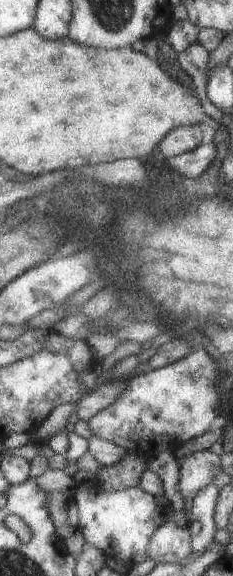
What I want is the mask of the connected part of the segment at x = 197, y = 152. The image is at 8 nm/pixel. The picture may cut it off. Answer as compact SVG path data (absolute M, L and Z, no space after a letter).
M211 143L201 144L197 149L191 150L189 153L170 157L169 159L160 157L159 154L154 155L154 158L164 159L167 167L177 174L186 178L194 178L200 176L212 164L214 156L216 156L216 148Z

